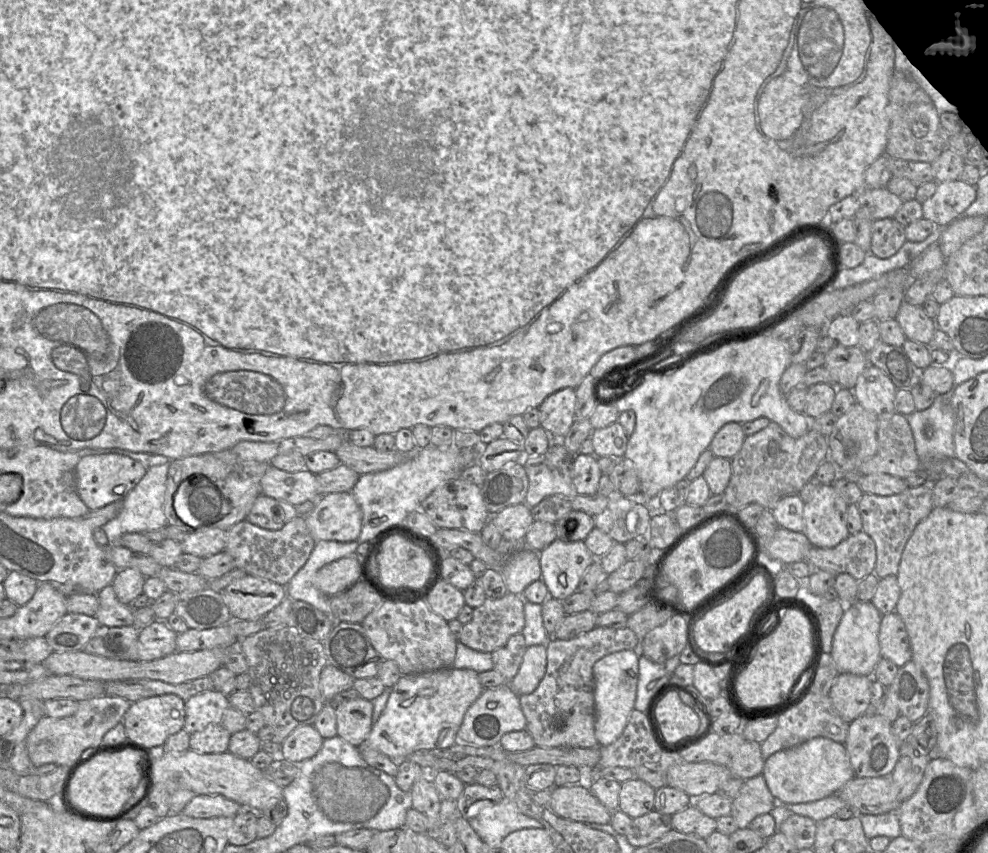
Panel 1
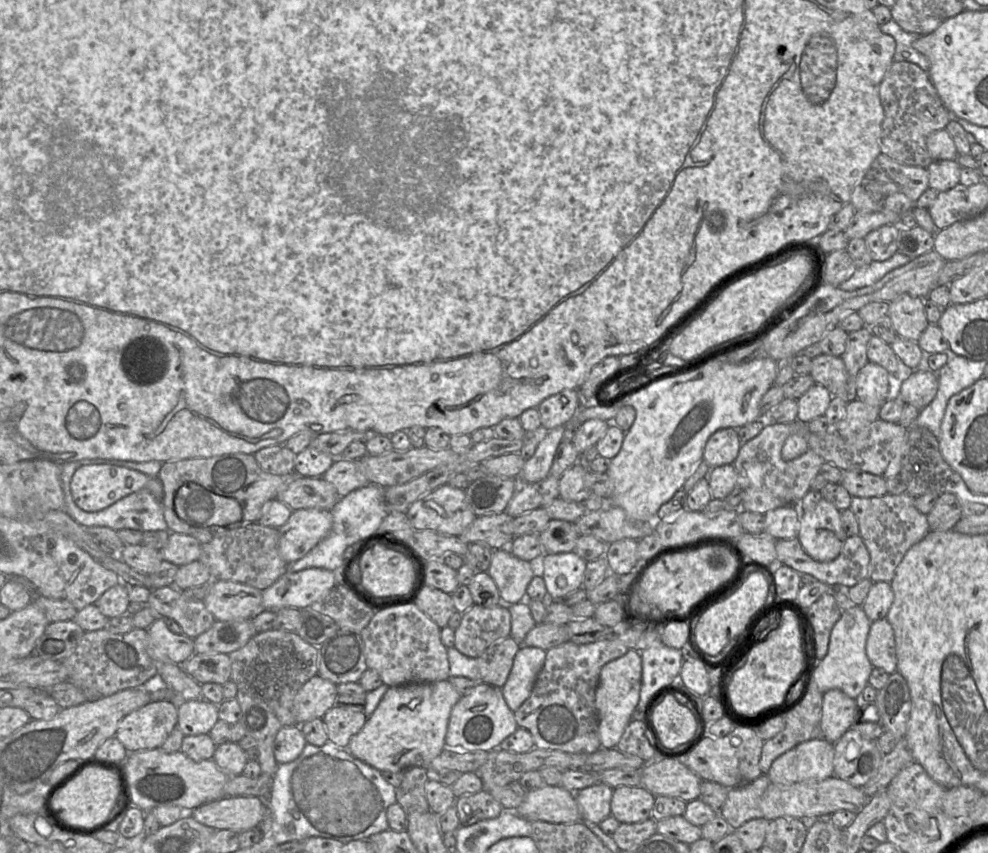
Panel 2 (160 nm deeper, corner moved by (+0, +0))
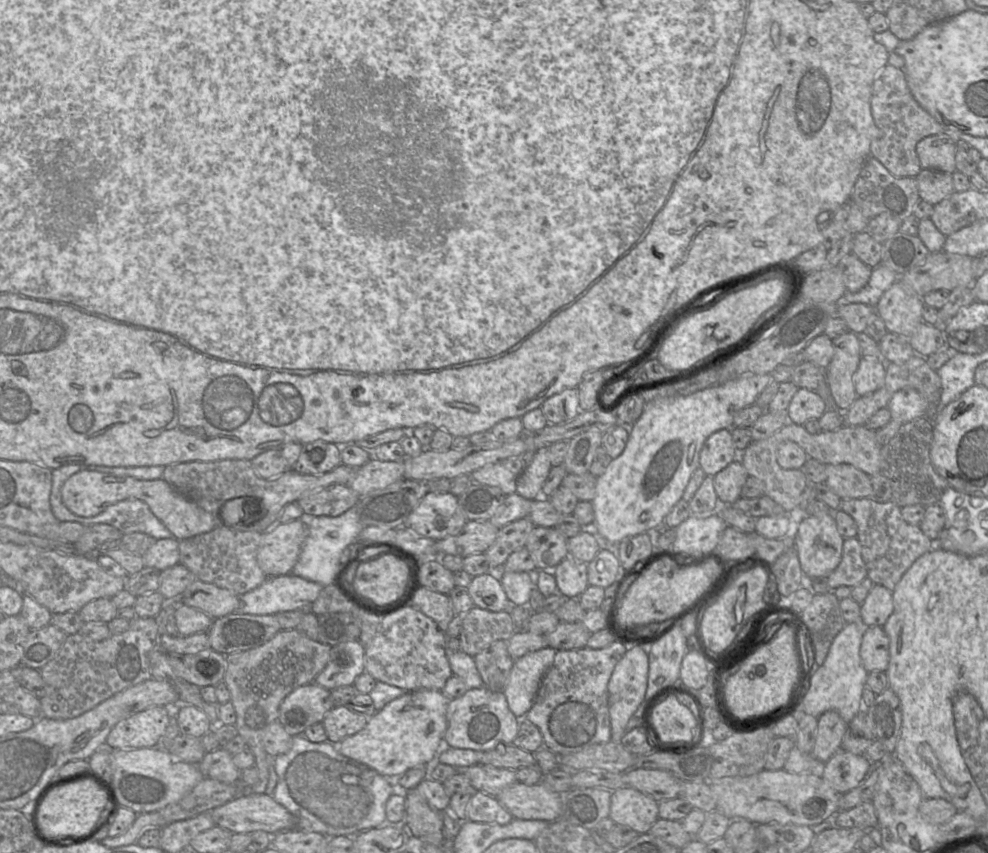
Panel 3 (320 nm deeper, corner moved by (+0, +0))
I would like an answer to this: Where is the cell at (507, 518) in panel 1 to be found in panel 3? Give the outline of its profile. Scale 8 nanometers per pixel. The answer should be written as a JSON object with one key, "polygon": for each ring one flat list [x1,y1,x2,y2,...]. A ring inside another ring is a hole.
{"polygon":[[468,520,456,534,435,542,435,555,451,554,465,558,485,551,494,543,499,528,490,521]]}

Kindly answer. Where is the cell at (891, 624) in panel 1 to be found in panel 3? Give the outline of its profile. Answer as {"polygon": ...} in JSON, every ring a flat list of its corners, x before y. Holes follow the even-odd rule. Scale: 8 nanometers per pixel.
{"polygon":[[880,626,864,627,860,658,865,670,886,672,889,666,889,638]]}

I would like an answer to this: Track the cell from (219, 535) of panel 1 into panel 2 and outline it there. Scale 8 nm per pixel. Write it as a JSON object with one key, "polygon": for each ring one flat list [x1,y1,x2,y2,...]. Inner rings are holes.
{"polygon":[[171,532,168,543,160,549,164,561,177,566,189,564,199,559,202,544,193,536]]}

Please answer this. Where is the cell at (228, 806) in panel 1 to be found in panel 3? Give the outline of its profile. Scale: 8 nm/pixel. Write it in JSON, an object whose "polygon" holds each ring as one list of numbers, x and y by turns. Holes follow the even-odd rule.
{"polygon":[[249,790,209,812,217,826,232,834,265,831,275,835,297,827,297,818,271,795,251,793]]}

